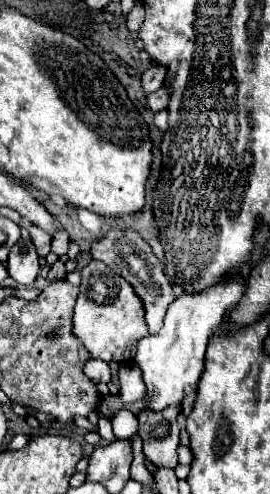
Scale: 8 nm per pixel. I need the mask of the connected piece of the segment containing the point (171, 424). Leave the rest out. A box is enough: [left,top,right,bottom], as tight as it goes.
[138,404,182,468]

